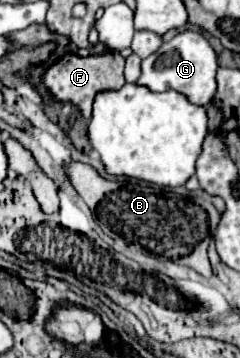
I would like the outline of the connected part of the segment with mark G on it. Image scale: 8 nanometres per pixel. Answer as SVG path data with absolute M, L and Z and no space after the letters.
M180 31L170 41L162 43L162 47L142 59L142 73L136 81L138 85L148 87L150 91L168 91L174 89L186 95L194 105L208 105L216 91L216 53L210 43L198 31Z

